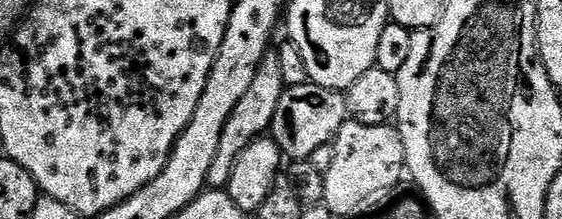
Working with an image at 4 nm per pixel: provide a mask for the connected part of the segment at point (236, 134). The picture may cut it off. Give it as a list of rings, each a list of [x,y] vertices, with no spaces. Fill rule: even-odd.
[[[266,53],[264,60],[260,60],[260,68],[256,68],[256,76],[252,80],[252,85],[248,87],[248,92],[241,98],[240,104],[232,108],[232,116],[228,116],[224,132],[220,132],[220,148],[216,148],[212,168],[208,168],[208,183],[211,187],[229,187],[232,168],[236,168],[236,160],[240,160],[240,152],[244,152],[248,144],[252,144],[269,131],[276,116],[276,104],[280,104],[280,96],[286,88],[284,76],[280,73],[277,53]]]

